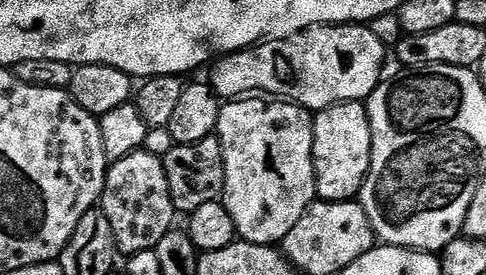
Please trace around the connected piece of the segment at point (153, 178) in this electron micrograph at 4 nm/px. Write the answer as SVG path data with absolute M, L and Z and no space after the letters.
M142 148L112 161L108 165L100 196L99 206L109 222L112 243L123 256L155 248L169 227L174 225L173 218L177 214L172 206L163 161L157 154L155 156L147 151Z

